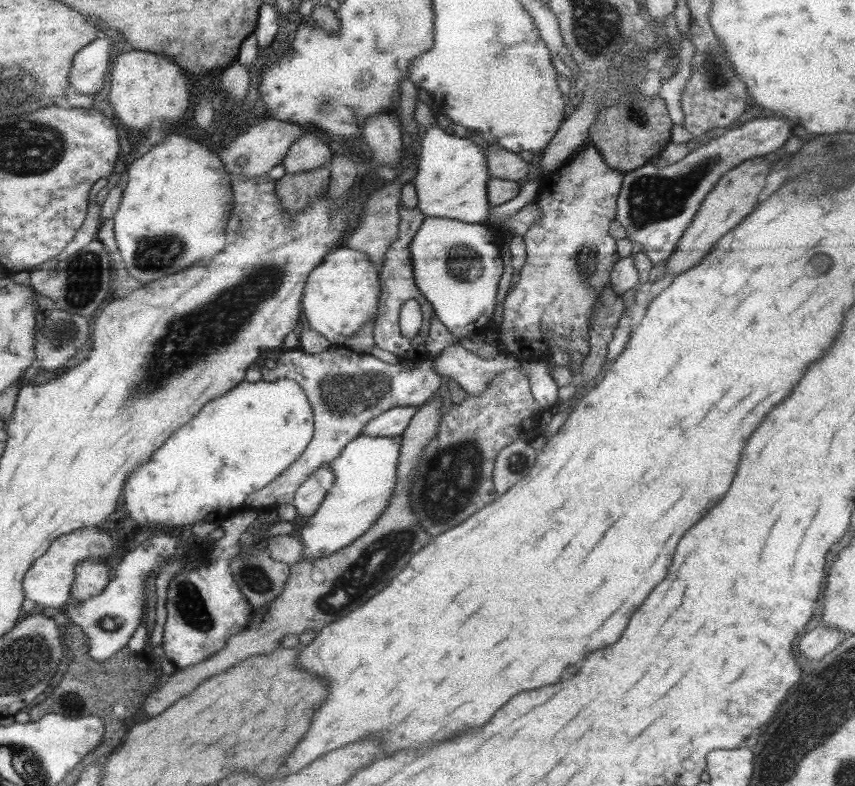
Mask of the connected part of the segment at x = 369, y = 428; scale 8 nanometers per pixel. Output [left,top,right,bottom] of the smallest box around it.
[362,407,416,437]

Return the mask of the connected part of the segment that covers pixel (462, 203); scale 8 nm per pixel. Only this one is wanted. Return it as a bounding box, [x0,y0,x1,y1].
[412,123,490,224]

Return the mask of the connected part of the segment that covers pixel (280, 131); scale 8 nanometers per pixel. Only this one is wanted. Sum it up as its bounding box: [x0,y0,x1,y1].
[216,117,304,177]

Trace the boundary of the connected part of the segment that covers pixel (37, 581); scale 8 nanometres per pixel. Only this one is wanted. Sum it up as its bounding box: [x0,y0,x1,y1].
[22,527,112,608]

